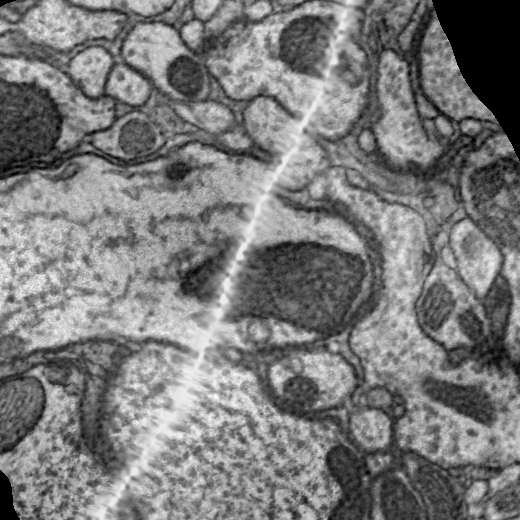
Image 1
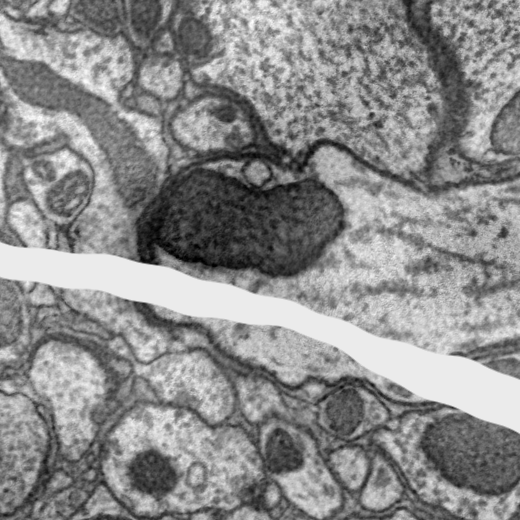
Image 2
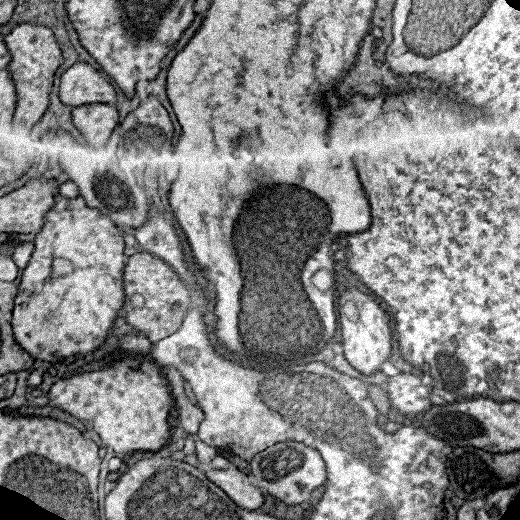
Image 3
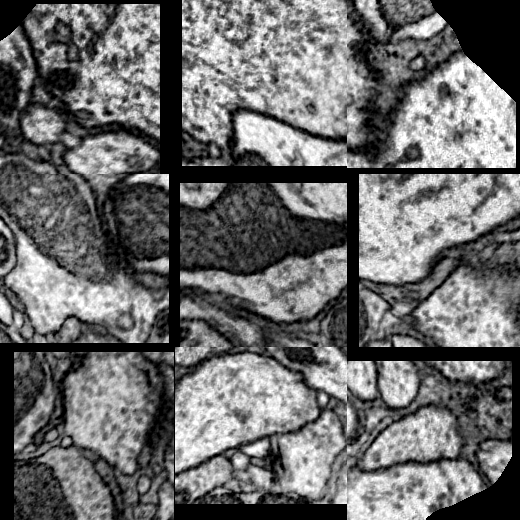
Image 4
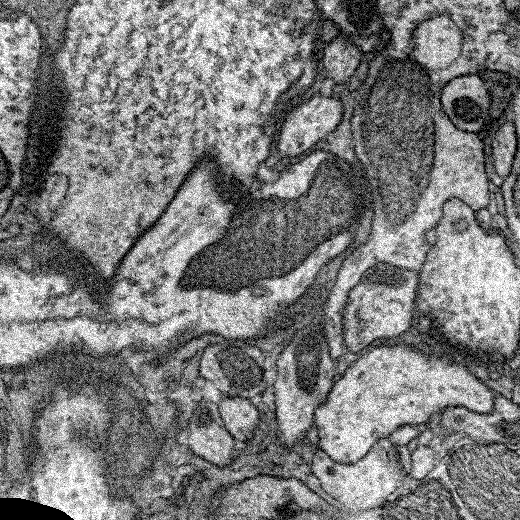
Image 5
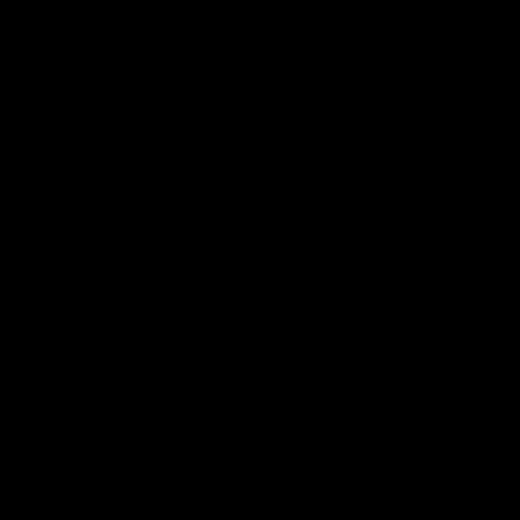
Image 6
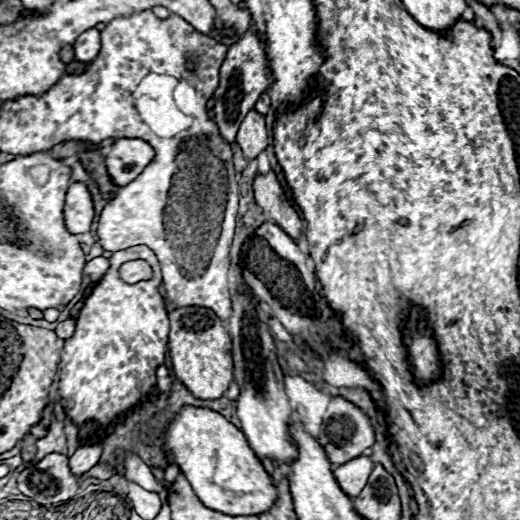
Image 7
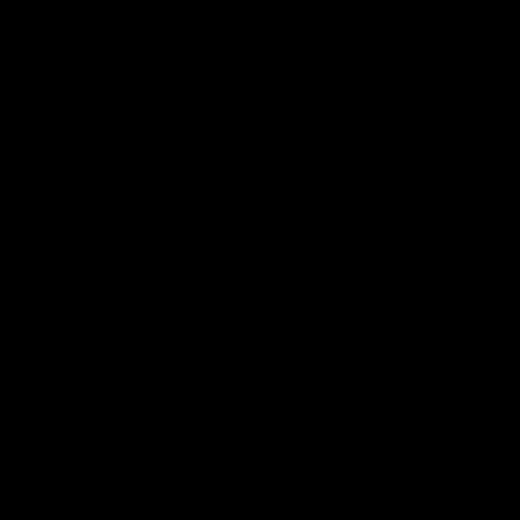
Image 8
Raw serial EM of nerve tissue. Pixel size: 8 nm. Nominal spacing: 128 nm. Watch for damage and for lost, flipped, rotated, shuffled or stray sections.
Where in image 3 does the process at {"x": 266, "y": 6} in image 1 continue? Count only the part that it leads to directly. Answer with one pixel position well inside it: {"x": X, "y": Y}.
{"x": 20, "y": 254}

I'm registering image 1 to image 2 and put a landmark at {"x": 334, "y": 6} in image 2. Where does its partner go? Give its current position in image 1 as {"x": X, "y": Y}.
{"x": 206, "y": 514}

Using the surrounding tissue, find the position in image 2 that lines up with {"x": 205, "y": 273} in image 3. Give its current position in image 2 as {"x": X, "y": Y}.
{"x": 228, "y": 332}

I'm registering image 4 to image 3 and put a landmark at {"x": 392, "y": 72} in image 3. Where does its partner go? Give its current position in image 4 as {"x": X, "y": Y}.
{"x": 359, "y": 54}

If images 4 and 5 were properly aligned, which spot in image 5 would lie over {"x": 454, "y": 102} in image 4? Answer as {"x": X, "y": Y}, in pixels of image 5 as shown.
{"x": 20, "y": 276}

